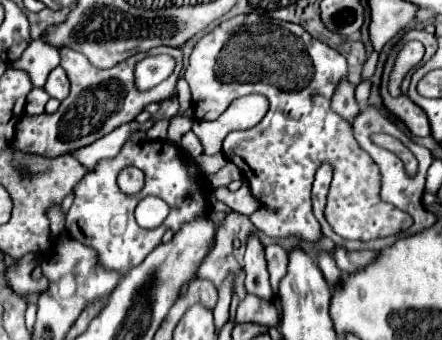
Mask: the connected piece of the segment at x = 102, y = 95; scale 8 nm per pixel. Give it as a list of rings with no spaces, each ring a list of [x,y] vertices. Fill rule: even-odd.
[[[70,47],[60,49],[62,57],[62,67],[70,79],[70,93],[66,99],[62,99],[60,107],[56,113],[44,113],[36,117],[24,115],[20,119],[20,125],[16,125],[16,149],[26,151],[26,153],[38,153],[38,155],[48,155],[48,157],[58,157],[64,153],[70,153],[72,149],[80,149],[80,145],[90,145],[92,141],[108,135],[122,123],[128,123],[136,119],[148,103],[154,101],[164,101],[174,95],[176,91],[176,81],[182,71],[182,51],[172,49],[172,47],[156,47],[148,53],[138,53],[136,57],[130,57],[128,61],[112,67],[112,69],[96,69],[80,51],[74,51]],[[158,53],[168,53],[176,59],[176,69],[174,73],[156,85],[150,91],[138,91],[134,85],[134,67],[138,61],[142,61],[146,55],[158,55]]]

